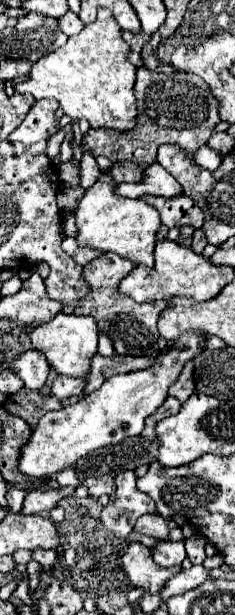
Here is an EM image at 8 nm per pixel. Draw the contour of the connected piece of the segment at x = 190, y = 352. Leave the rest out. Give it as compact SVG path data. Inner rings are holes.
M184 333L184 337L180 337L180 341L174 343L174 347L158 355L152 367L110 377L108 381L104 381L100 389L96 389L86 397L80 397L76 405L46 413L32 429L28 443L22 445L20 449L18 457L20 473L34 479L54 477L66 467L76 465L80 457L84 457L94 449L116 445L126 437L140 435L144 429L144 419L164 403L168 387L176 383L184 363L194 359L202 349L204 349L204 333Z

